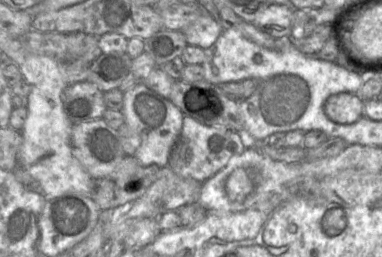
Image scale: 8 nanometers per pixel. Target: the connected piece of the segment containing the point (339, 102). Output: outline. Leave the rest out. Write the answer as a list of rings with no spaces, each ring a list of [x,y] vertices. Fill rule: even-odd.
[[[337,93],[327,98],[324,112],[335,123],[352,124],[364,116],[364,101],[358,94]]]

